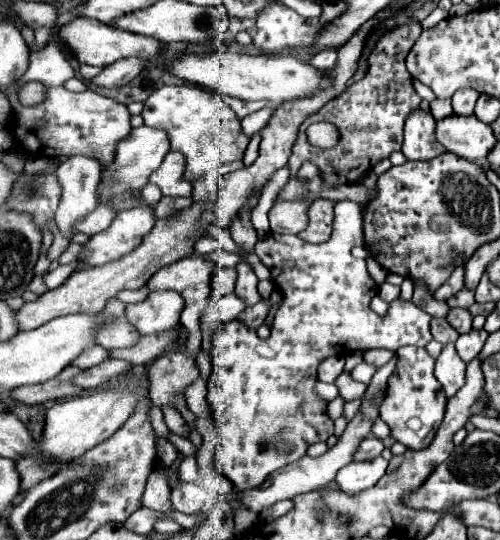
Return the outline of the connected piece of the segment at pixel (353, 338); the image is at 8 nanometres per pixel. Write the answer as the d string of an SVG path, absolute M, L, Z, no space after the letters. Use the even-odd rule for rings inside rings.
M343 200L335 204L333 232L331 238L323 244L309 244L297 236L265 236L257 242L255 254L261 256L261 262L271 268L273 282L283 294L283 302L275 312L275 322L271 336L261 340L257 334L243 324L231 320L223 324L213 338L213 374L207 382L211 404L211 415L219 432L219 446L215 454L217 468L227 476L238 491L249 490L263 484L271 472L277 468L301 460L307 454L307 448L315 442L325 442L333 434L333 422L327 418L327 404L321 402L313 388L317 382L317 364L341 350L365 350L387 348L397 350L399 346L427 346L433 338L429 332L431 316L419 310L413 302L395 300L385 316L377 316L369 308L369 300L377 294L373 278L367 274L365 260L351 256L353 246L363 246L363 213L357 202ZM285 444L293 446L291 454L281 452Z

